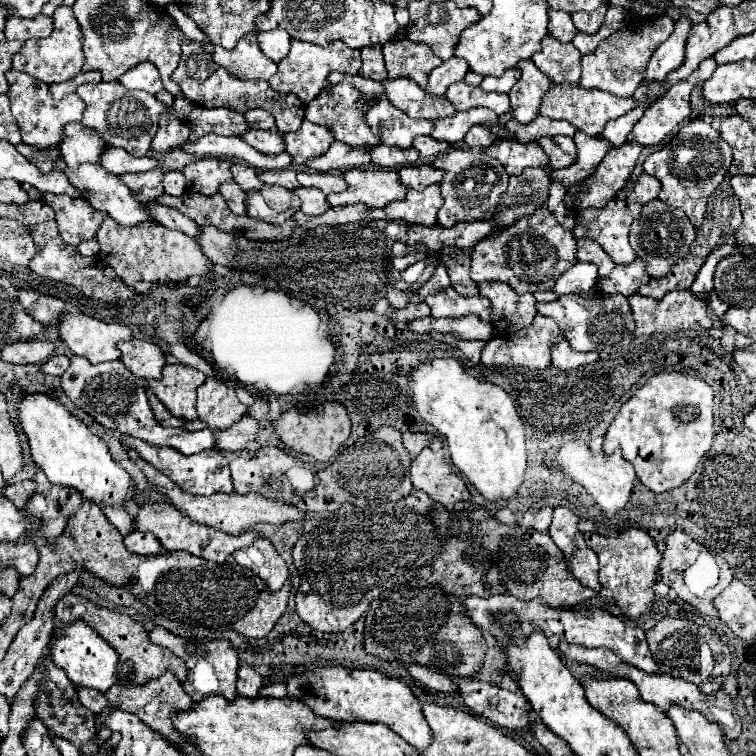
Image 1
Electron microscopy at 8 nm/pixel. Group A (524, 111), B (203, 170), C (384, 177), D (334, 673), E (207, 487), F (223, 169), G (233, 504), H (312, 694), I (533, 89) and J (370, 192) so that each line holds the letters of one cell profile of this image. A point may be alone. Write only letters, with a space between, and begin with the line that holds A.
A I
B F
C J
D H
E
G

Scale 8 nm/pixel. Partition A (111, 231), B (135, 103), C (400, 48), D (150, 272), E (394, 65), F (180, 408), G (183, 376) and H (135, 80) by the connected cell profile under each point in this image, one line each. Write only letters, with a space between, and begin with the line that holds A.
A D
B
C E
F G
H

